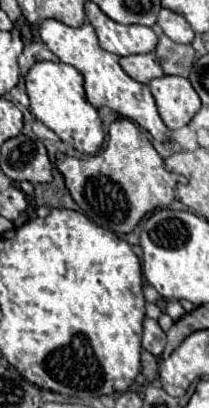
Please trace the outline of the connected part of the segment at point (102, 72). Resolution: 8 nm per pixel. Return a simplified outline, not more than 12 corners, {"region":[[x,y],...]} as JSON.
{"region":[[44,19],[38,37],[84,77],[94,107],[112,107],[156,141],[172,131],[148,85],[124,73],[94,27]]}

